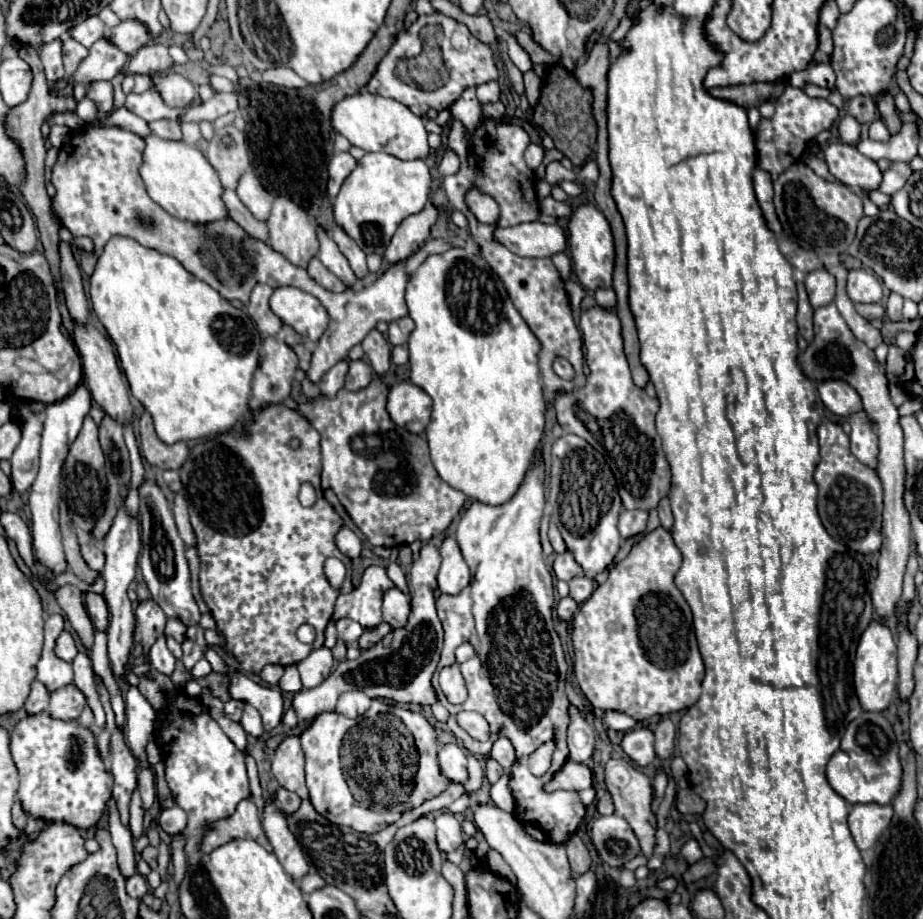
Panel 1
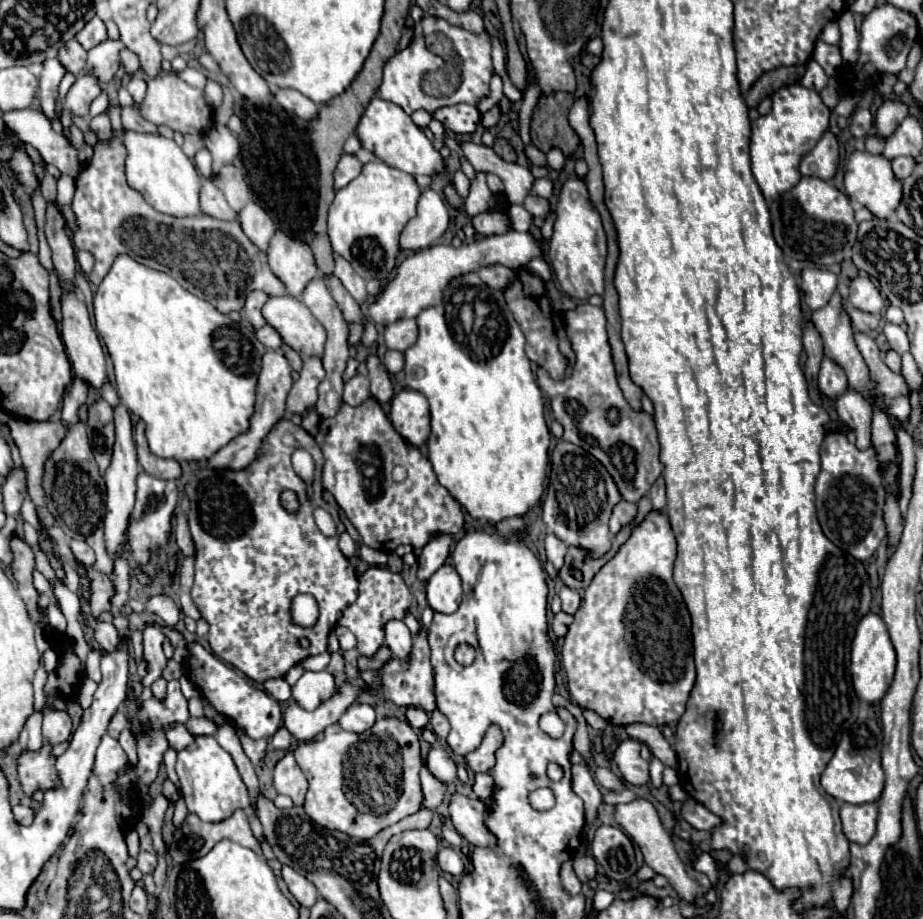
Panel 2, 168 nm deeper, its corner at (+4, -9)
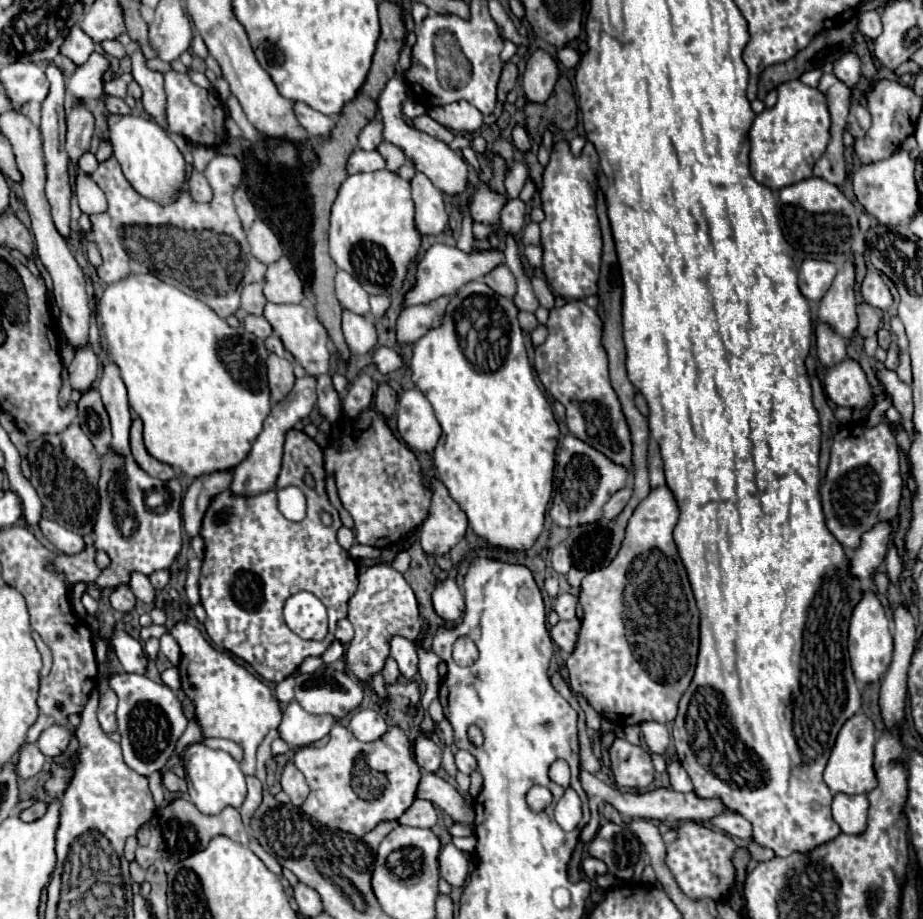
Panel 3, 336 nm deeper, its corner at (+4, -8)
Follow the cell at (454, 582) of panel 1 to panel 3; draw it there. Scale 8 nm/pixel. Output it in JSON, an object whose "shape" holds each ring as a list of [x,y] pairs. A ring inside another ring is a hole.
{"shape":[[[447,579],[447,581],[441,581],[441,583],[435,585],[433,607],[435,607],[435,613],[445,623],[453,623],[463,615],[465,601],[463,601],[463,595],[461,595],[461,591],[459,591],[455,581]]]}

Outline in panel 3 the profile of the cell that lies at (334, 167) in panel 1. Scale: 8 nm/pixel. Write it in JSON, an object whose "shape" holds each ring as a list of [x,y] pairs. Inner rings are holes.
{"shape":[[[355,149],[347,163],[347,173],[361,173],[361,171],[379,171],[385,169],[385,159],[379,155],[379,151],[363,151]]]}

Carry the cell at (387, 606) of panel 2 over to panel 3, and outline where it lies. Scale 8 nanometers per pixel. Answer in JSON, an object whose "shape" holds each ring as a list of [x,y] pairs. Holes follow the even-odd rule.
{"shape":[[[385,563],[373,565],[359,575],[359,587],[349,599],[347,619],[355,627],[355,637],[347,647],[345,663],[359,681],[371,681],[373,675],[383,669],[385,659],[389,657],[389,643],[395,635],[409,641],[417,641],[421,635],[421,617],[415,593],[405,577]]]}

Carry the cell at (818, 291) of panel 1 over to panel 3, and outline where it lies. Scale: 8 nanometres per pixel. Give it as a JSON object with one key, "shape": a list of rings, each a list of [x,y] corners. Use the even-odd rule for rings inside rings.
{"shape":[[[805,259],[799,267],[799,289],[809,301],[819,301],[835,279],[835,265],[821,259]]]}

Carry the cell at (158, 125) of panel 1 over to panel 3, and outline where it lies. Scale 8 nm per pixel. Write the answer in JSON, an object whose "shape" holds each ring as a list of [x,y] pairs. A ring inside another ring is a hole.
{"shape":[[[105,95],[105,107],[109,113],[115,113],[115,115],[127,115],[131,113],[131,109],[127,107],[127,103],[119,97],[113,97],[113,95]]]}

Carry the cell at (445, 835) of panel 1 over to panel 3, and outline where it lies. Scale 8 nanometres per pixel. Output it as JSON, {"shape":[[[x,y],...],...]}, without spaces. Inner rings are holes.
{"shape":[[[453,843],[445,845],[439,855],[439,875],[451,887],[463,887],[469,873],[469,855],[459,851]]]}

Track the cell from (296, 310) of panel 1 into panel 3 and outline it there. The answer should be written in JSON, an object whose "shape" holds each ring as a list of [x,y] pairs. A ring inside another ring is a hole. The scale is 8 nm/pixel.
{"shape":[[[265,305],[265,319],[271,323],[273,331],[281,337],[285,349],[295,357],[295,361],[305,369],[307,375],[319,377],[329,371],[329,349],[327,349],[327,331],[323,325],[319,325],[319,319],[315,317],[315,309],[305,305]]]}

